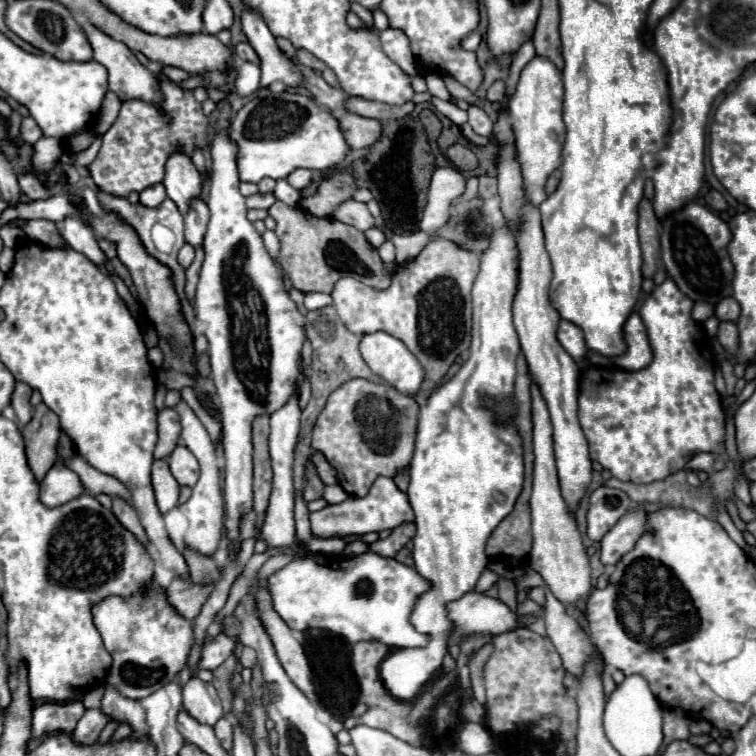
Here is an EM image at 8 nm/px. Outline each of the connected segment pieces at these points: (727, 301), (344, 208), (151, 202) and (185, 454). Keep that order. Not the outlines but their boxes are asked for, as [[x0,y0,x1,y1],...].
[[716,298,740,322],[332,200,376,230],[140,184,166,208],[166,446,198,486]]

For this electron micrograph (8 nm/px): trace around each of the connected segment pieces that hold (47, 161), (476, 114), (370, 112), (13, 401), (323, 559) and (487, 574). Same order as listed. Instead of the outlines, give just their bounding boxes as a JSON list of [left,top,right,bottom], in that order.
[[32,136,64,172],[468,106,494,136],[344,98,414,120],[10,382,32,426],[266,552,432,648],[476,568,498,592]]

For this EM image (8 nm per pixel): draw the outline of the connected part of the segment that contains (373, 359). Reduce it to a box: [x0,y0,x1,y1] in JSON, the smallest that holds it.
[360,332,424,396]

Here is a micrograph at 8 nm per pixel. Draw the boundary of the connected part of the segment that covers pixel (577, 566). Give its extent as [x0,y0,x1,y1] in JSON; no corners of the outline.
[530,384,590,604]

